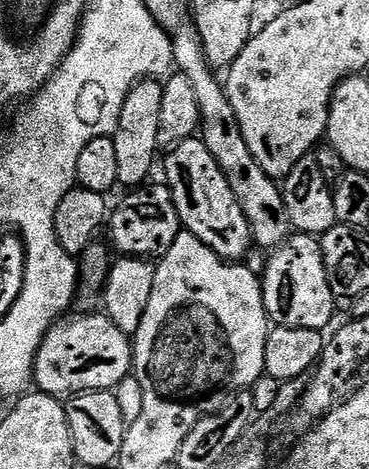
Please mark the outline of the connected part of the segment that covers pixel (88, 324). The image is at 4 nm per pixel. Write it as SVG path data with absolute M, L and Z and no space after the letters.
M105 313L82 314L70 323L62 320L51 326L38 349L32 382L41 393L66 400L90 391L113 391L133 369L131 335L120 332Z

